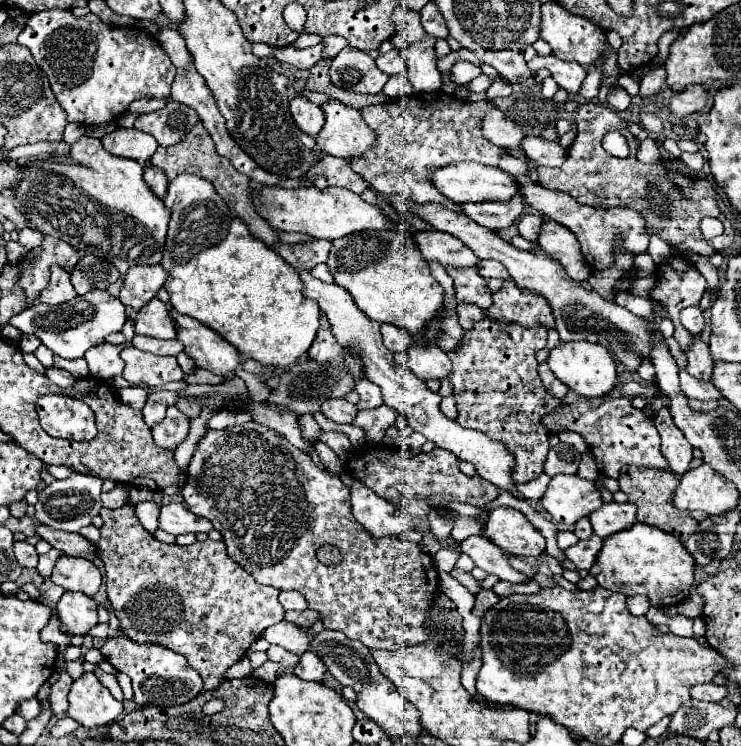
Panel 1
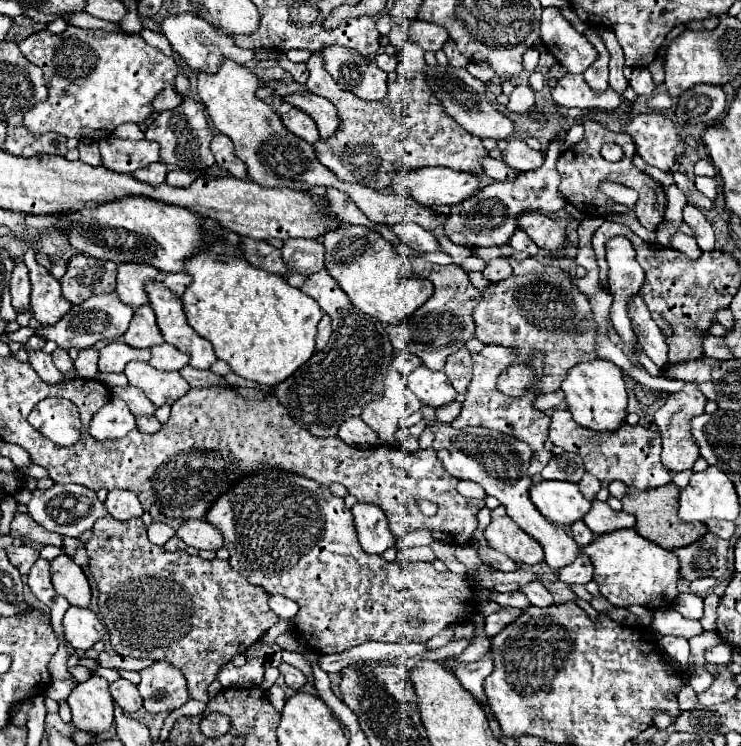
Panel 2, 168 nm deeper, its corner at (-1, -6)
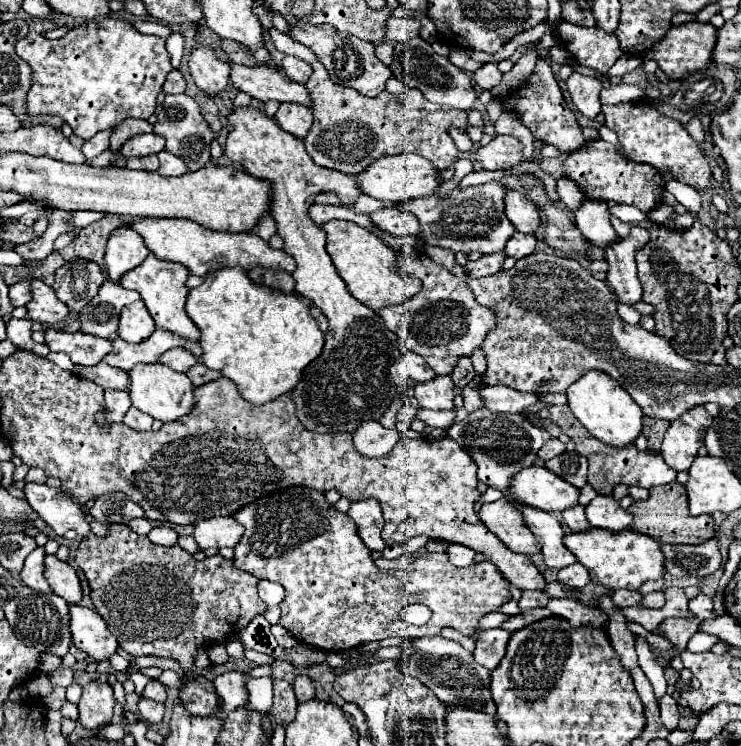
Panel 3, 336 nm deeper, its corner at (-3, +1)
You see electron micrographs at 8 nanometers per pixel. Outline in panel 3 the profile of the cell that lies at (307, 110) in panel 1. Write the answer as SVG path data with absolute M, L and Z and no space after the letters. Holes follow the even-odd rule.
M285 102L279 106L275 114L275 122L295 138L303 140L313 124L313 112L311 108L297 104L297 102Z

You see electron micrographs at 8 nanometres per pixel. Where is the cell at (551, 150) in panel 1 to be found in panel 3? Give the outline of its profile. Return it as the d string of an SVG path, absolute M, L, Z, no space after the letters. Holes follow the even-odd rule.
M495 136L487 146L475 148L475 160L485 170L511 170L521 162L521 144L513 136Z

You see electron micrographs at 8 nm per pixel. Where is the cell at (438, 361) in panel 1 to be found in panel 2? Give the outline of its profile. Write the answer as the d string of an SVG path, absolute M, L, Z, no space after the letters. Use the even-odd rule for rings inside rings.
M425 365L417 367L409 375L409 389L421 399L421 403L431 407L451 403L457 395L445 371L431 371Z

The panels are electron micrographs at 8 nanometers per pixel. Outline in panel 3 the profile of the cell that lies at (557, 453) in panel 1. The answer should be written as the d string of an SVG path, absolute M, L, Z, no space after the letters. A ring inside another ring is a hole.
M567 450L561 456L555 456L555 458L547 460L545 466L553 474L557 474L559 478L563 478L565 482L569 482L571 486L575 486L579 490L587 484L587 466L589 466L587 458L579 456L573 450Z

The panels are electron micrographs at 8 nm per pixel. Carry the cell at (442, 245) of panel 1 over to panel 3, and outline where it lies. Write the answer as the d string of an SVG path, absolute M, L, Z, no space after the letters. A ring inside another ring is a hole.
M381 208L369 214L371 222L377 224L381 230L395 234L395 236L419 236L419 224L415 224L413 216L407 212L399 212L399 208Z

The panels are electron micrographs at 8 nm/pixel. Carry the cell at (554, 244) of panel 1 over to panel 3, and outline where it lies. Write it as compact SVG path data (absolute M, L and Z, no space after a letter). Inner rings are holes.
M511 188L505 194L505 216L519 232L525 234L533 234L541 226L541 216L535 204L531 204L531 200L527 200L525 194Z

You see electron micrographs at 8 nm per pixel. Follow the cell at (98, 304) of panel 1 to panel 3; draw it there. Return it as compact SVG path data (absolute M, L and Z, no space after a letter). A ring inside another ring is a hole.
M105 282L97 296L79 312L81 320L81 332L91 332L101 338L115 336L115 328L119 324L119 312L123 306L139 300L141 296L135 290L119 288L115 282Z

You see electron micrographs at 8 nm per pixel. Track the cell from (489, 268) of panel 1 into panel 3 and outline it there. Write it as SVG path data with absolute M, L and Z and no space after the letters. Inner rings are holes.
M495 252L491 256L481 256L477 262L467 262L463 268L465 268L467 276L471 276L471 278L483 278L483 276L497 274L501 270L503 260L505 260L503 252Z

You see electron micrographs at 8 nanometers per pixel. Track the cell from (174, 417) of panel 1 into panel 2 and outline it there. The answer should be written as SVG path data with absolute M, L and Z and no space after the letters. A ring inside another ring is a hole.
M137 417L137 429L141 429L143 433L159 433L163 429L163 423L157 421L157 417Z

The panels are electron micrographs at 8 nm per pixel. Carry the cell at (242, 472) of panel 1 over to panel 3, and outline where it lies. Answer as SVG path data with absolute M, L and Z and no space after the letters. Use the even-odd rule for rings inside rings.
M291 488L287 492L261 498L243 508L243 512L235 512L233 518L245 526L243 540L235 546L235 566L259 580L273 580L285 588L285 600L279 604L279 626L283 626L301 644L313 648L341 652L365 642L385 640L393 636L433 636L443 628L455 628L463 636L473 636L473 632L479 628L481 616L499 612L499 608L511 600L507 580L491 562L455 568L445 554L427 552L405 570L379 570L371 558L371 552L367 552L359 540L355 522L347 514L337 512L335 506L327 504L323 492L315 492L311 488ZM407 604L425 604L433 616L423 626L411 626L403 620L401 614Z

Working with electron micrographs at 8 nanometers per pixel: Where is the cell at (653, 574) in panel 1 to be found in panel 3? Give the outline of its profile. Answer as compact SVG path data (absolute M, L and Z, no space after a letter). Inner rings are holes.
M589 528L585 532L569 532L565 534L565 546L577 556L577 560L589 570L591 580L617 590L617 588L629 588L629 590L639 590L639 586L645 580L657 580L661 578L663 572L663 552L659 550L659 544L645 536L637 534L635 530L627 528L623 532L603 532L599 528Z

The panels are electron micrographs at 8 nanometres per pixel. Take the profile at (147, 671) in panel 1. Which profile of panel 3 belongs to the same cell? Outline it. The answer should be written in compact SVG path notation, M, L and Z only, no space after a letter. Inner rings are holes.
M151 680L151 682L145 686L143 696L147 696L149 700L155 700L155 702L161 702L161 704L163 704L165 698L167 698L165 688L163 688L163 684L161 684L159 680Z

